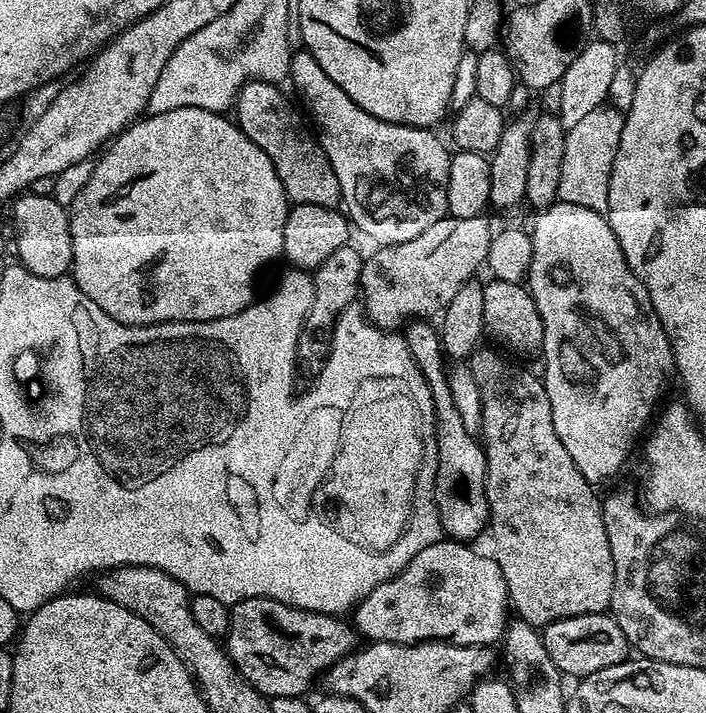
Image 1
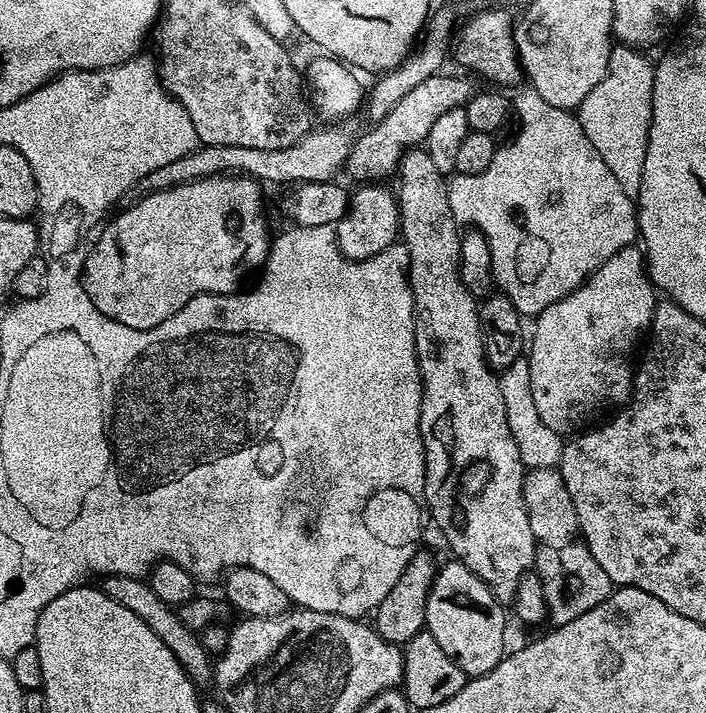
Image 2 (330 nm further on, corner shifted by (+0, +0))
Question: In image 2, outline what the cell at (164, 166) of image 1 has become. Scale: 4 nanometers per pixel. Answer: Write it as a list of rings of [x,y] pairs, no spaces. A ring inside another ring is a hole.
[[[207,176],[182,186],[149,192],[127,205],[123,209],[125,212],[117,211],[99,229],[96,245],[87,249],[84,258],[82,279],[90,302],[94,302],[106,318],[114,318],[122,322],[122,326],[150,330],[178,314],[178,310],[196,296],[226,296],[237,291],[243,285],[240,283],[244,275],[255,268],[257,271],[268,258],[270,235],[260,188],[261,185],[251,176]]]

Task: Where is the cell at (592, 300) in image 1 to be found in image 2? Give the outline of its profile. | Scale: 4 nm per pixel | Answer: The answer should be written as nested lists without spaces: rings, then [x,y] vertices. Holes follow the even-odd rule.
[[[639,247],[619,248],[618,254],[588,277],[588,281],[566,298],[546,306],[535,317],[536,329],[530,332],[530,347],[526,359],[530,366],[530,391],[534,393],[534,406],[542,422],[550,430],[561,434],[575,433],[583,429],[584,424],[599,408],[607,404],[620,406],[631,397],[633,365],[624,364],[624,359],[632,352],[632,347],[652,326],[652,317],[656,315],[658,292],[646,271],[646,257]]]

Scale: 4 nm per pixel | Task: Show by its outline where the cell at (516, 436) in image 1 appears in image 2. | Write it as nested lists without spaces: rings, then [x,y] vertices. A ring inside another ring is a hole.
[[[573,542],[561,548],[541,547],[536,553],[535,575],[540,577],[540,585],[548,603],[548,615],[553,625],[569,624],[574,618],[594,610],[611,596],[614,591],[612,579],[594,562],[594,554],[583,543]]]

